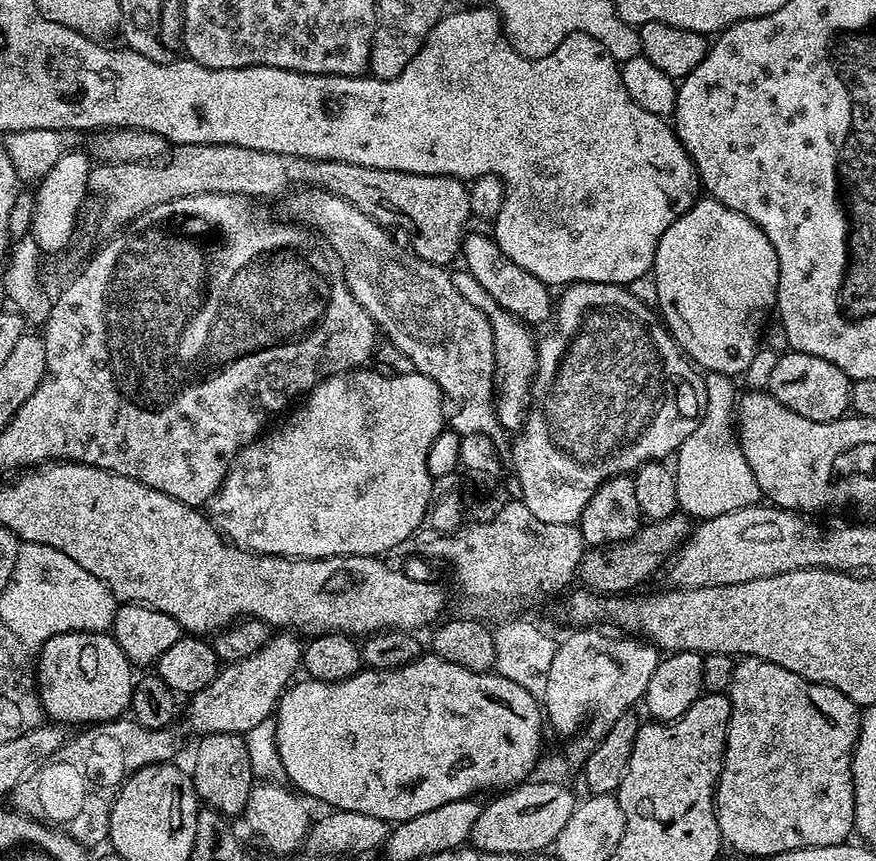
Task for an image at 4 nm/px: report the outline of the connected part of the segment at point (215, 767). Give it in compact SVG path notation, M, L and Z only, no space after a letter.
M210 734L200 736L198 742L200 745L196 748L196 757L192 760L192 768L190 767L197 797L223 816L239 817L254 787L247 739L241 734Z

